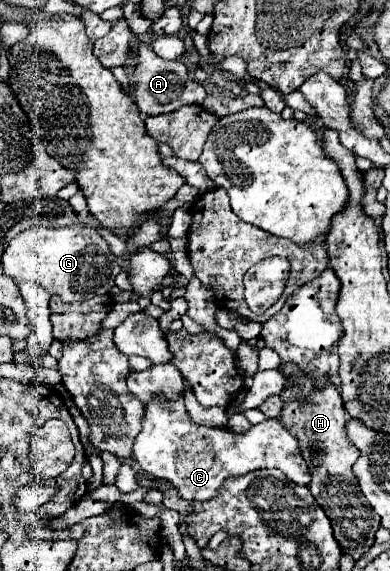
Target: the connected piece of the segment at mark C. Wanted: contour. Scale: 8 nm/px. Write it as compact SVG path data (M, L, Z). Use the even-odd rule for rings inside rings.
M183 394L173 400L153 396L145 404L141 432L135 438L131 458L149 474L167 478L185 500L205 502L221 490L223 482L259 468L279 468L291 482L309 484L309 466L299 452L297 440L281 426L277 418L255 424L245 434L235 434L229 428L207 428L193 422L185 410Z

